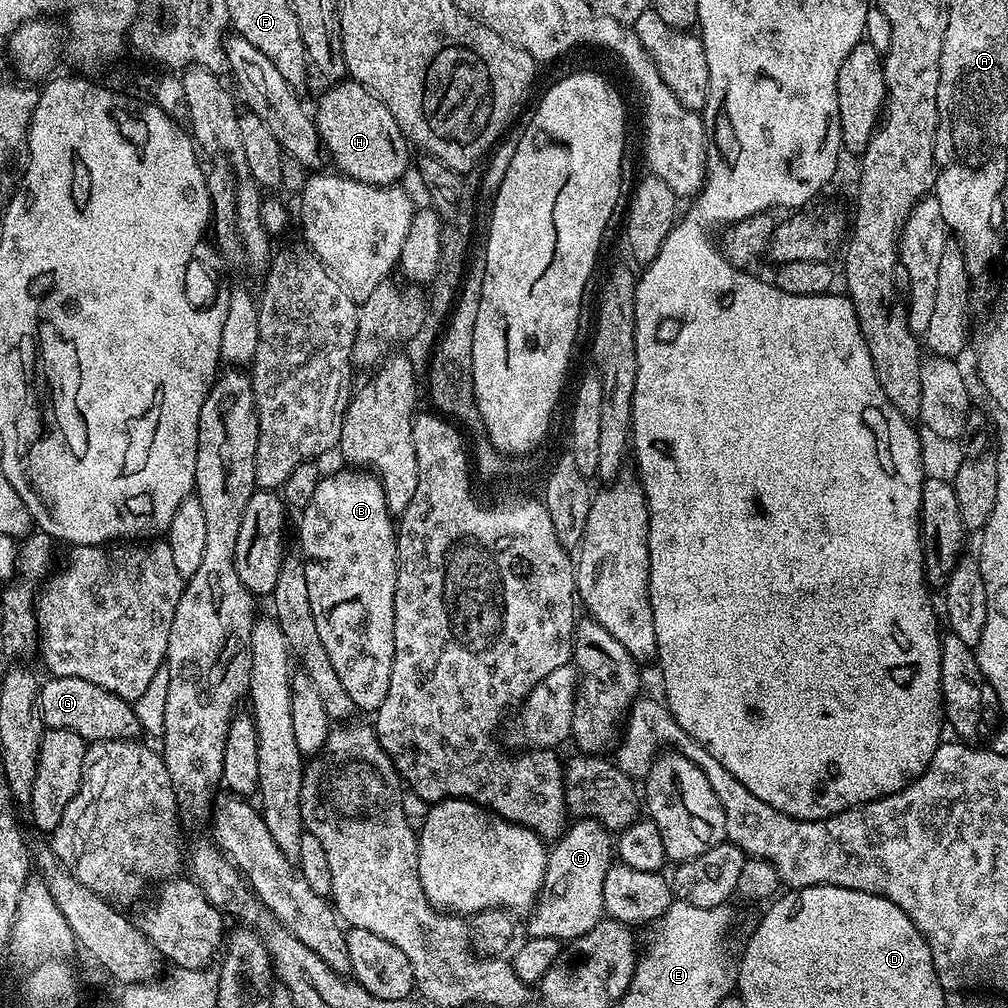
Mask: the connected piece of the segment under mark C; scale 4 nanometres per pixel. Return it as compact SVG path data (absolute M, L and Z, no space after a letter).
M580 818L551 845L544 884L527 917L529 937L554 938L571 942L584 936L602 919L604 911L604 883L608 868L614 863L614 836L598 820Z

